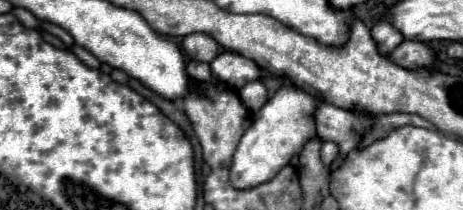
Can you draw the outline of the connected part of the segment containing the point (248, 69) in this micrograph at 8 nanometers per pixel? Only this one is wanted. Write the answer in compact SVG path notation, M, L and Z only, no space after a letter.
M224 51L218 57L214 57L210 61L210 69L216 79L224 81L236 91L242 89L248 81L254 81L260 77L258 65L234 51Z

